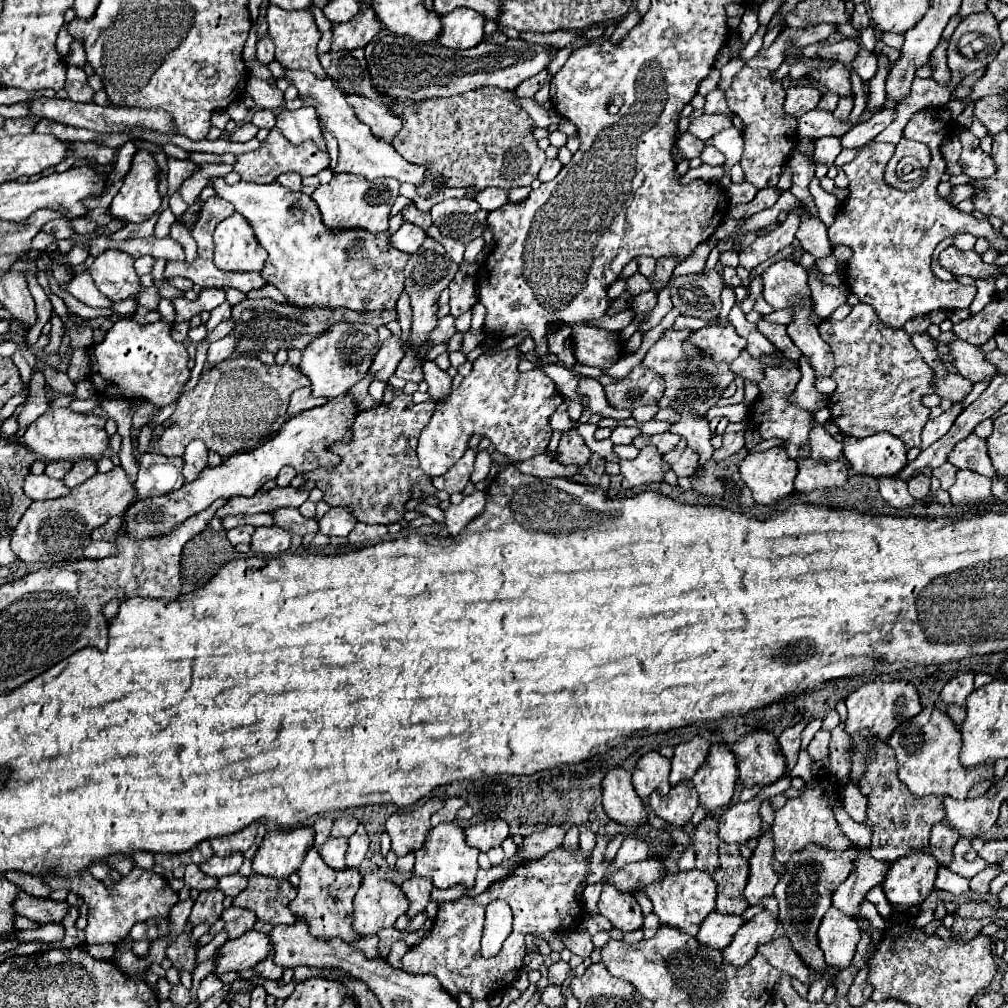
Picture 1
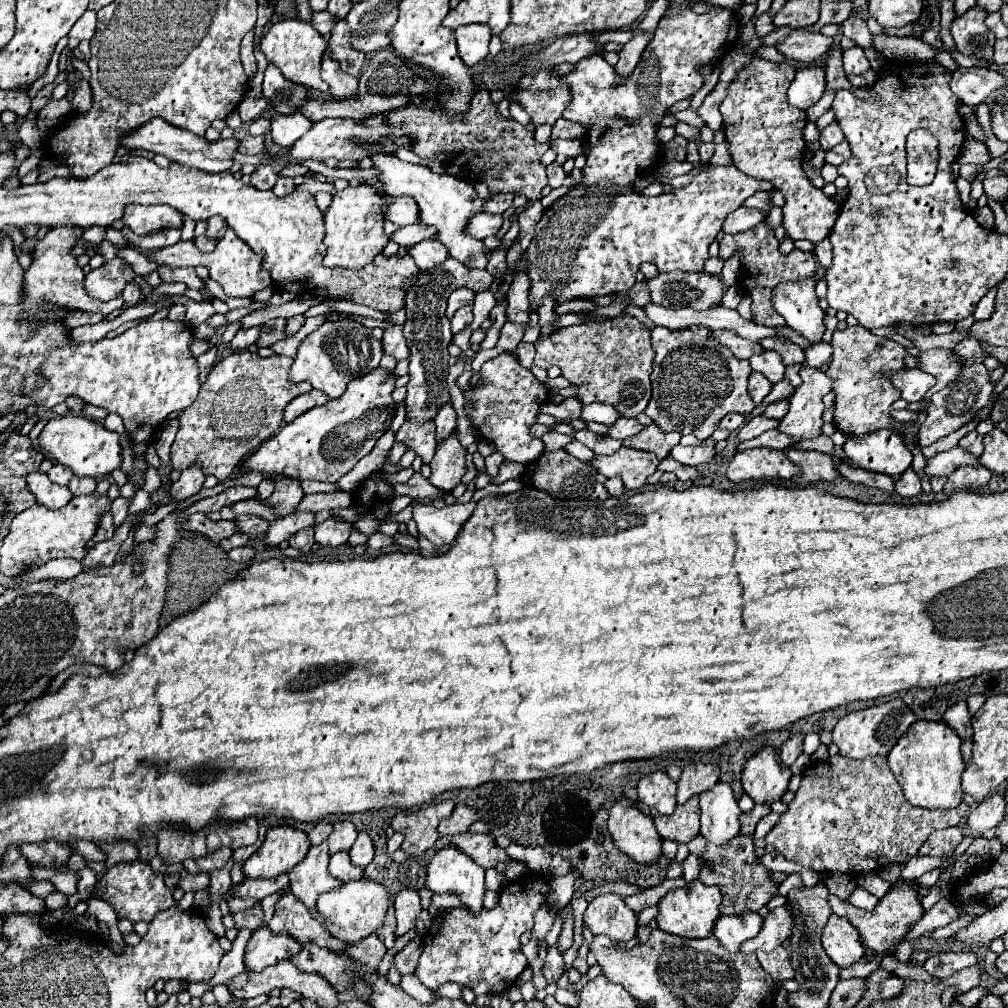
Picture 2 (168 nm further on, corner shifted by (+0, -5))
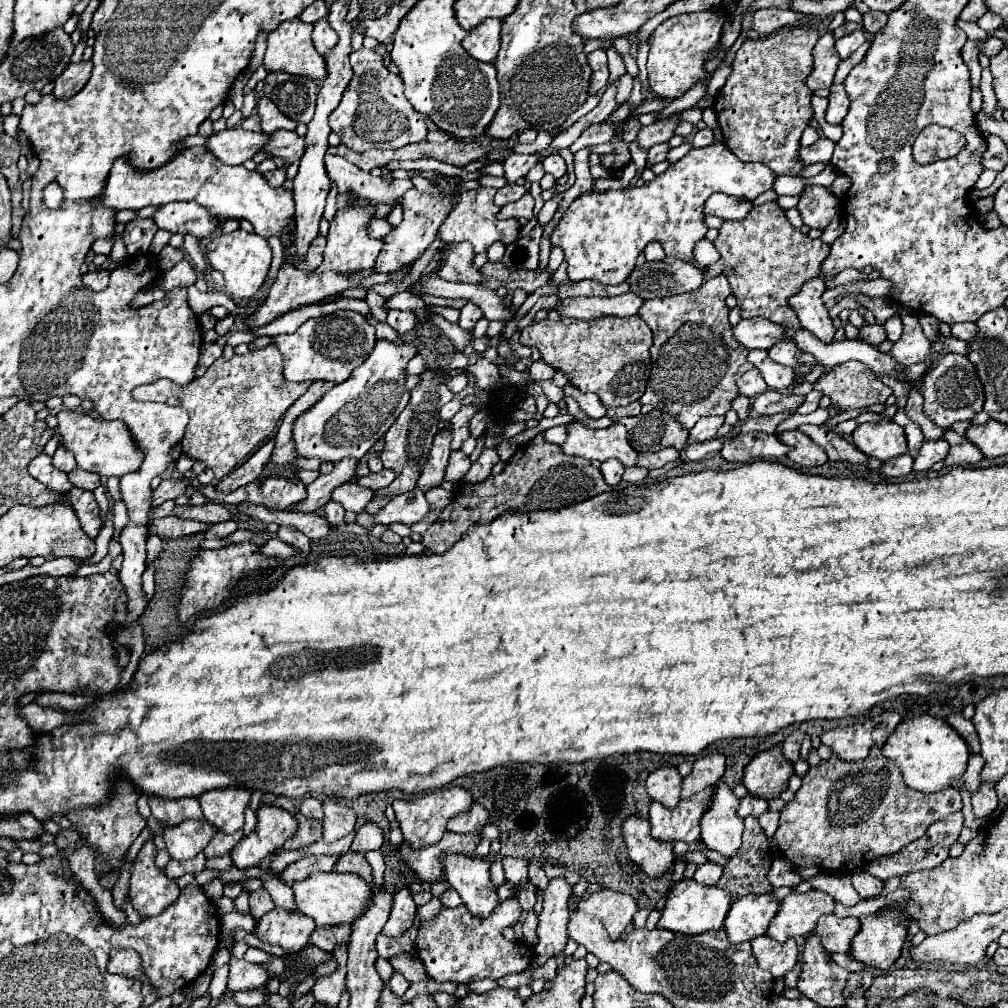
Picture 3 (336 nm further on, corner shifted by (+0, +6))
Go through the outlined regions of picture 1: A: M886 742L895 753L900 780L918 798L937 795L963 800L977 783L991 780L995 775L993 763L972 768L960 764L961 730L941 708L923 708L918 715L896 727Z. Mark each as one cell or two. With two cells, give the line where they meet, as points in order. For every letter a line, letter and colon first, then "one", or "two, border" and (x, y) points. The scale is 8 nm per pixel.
A: one

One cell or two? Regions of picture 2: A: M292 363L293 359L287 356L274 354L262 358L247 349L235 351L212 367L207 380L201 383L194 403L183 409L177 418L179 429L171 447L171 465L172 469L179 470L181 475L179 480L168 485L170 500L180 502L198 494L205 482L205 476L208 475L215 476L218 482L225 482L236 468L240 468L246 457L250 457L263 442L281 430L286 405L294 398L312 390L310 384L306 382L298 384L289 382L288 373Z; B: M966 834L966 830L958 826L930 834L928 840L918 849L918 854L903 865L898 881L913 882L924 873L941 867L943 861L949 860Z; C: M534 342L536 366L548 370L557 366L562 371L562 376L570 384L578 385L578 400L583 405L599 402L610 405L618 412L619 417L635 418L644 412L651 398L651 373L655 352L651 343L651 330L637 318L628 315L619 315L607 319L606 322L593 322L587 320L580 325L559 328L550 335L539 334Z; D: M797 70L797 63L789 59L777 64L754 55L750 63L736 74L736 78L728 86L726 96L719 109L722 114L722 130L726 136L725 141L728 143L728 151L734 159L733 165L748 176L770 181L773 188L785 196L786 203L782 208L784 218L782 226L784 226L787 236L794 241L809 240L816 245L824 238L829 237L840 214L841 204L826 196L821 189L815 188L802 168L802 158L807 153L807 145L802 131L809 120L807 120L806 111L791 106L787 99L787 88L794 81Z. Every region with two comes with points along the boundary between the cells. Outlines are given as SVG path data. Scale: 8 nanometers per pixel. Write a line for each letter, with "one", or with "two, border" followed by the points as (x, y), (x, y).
A: two, border (181, 473), (188, 466), (197, 465), (205, 475)
B: two, border (917, 855), (934, 855), (950, 856)
C: one
D: one

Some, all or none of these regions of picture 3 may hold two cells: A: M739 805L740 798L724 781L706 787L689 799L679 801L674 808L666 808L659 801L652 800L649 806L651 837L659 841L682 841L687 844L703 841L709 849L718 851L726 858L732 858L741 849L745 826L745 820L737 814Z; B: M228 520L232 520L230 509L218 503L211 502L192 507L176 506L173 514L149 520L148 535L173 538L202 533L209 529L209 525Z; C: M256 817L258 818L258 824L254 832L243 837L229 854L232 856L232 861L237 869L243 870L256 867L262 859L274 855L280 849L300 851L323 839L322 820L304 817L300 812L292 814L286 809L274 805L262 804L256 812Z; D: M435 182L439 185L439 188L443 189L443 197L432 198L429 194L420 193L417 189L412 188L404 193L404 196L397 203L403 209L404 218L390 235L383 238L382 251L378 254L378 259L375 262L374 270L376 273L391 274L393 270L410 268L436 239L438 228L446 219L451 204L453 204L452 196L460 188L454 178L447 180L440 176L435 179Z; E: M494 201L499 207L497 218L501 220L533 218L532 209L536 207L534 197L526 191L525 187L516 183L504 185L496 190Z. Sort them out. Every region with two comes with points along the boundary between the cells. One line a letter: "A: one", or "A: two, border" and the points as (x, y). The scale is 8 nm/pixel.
A: two, border (713, 786), (712, 794), (699, 820), (701, 840)
B: two, border (173, 515), (202, 520), (208, 525)
C: two, border (295, 814), (297, 829), (283, 844), (282, 848)
D: one
E: two, border (528, 191), (520, 198), (510, 201), (499, 208)

